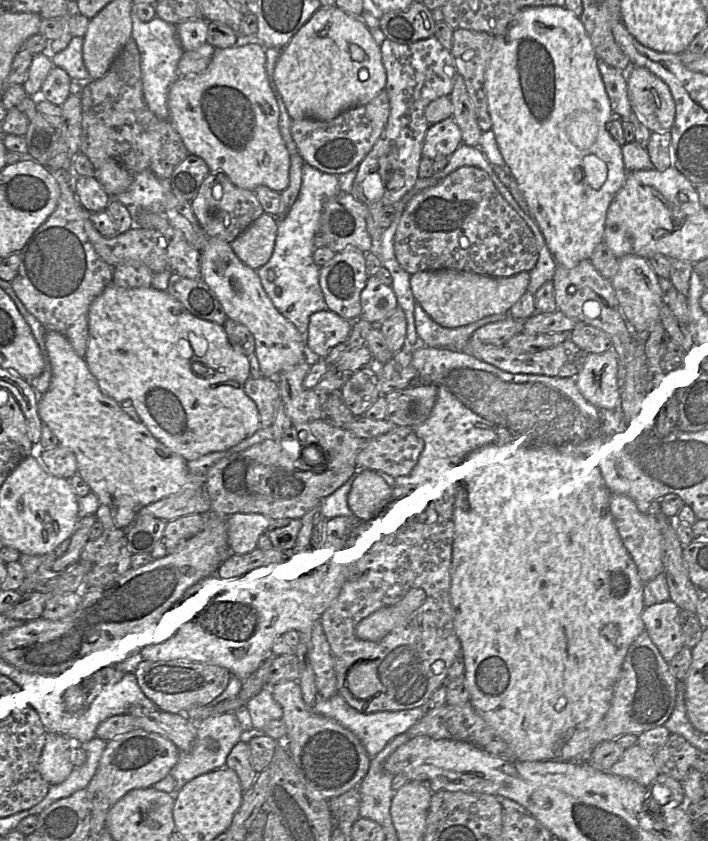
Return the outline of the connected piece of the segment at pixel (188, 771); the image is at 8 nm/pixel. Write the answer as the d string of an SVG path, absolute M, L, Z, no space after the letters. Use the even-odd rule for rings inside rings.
M236 712L209 716L196 722L197 735L189 752L179 753L179 758L170 774L175 780L175 791L187 782L207 772L226 766L226 759L233 747L244 737L244 724Z

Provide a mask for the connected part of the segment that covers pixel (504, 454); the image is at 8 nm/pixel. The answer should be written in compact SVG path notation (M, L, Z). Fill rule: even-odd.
M496 446L478 452L467 462L456 489L452 517L454 521L454 537L450 566L450 596L454 608L454 628L461 642L461 652L464 657L464 676L470 694L470 703L477 713L492 728L496 736L495 739L505 741L513 751L514 759L518 761L587 761L588 754L596 746L596 744L593 742L593 734L609 710L615 684L619 678L621 667L628 649L638 635L645 630L641 615L643 609L645 608L643 603L643 587L646 583L641 581L637 567L619 537L608 507L608 487L606 486L604 479L596 470L592 462L585 457L562 454L555 449L513 449L505 446Z

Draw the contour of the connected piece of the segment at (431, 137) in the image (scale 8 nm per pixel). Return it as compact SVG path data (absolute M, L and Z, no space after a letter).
M453 117L430 125L426 132L422 155L431 160L449 157L462 144L462 133Z

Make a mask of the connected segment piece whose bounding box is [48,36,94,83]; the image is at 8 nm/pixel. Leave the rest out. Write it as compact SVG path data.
M74 36L68 46L61 52L51 54L50 50L48 50L48 56L52 60L53 64L56 67L63 69L73 80L74 83L88 83L93 81L94 79L91 78L87 69L85 68L83 62L83 54L82 54L82 47L83 47L83 38Z

